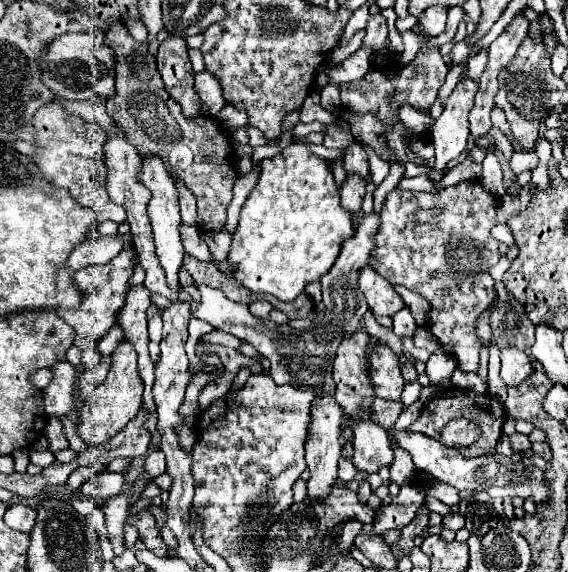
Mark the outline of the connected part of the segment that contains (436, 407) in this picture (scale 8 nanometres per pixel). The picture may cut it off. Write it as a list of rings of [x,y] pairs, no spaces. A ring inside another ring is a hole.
[[[454,387],[452,389],[442,389],[440,393],[436,393],[432,399],[426,401],[420,417],[410,425],[412,431],[418,431],[418,433],[424,433],[424,435],[430,435],[430,437],[440,437],[440,431],[442,427],[454,419],[454,417],[468,417],[472,419],[476,425],[480,425],[482,429],[482,437],[470,445],[470,447],[460,447],[460,453],[464,453],[466,457],[474,455],[474,453],[492,453],[498,439],[502,437],[502,425],[506,421],[506,411],[504,411],[504,405],[502,405],[502,411],[496,411],[496,397],[492,393],[476,393],[474,389],[458,389]]]

